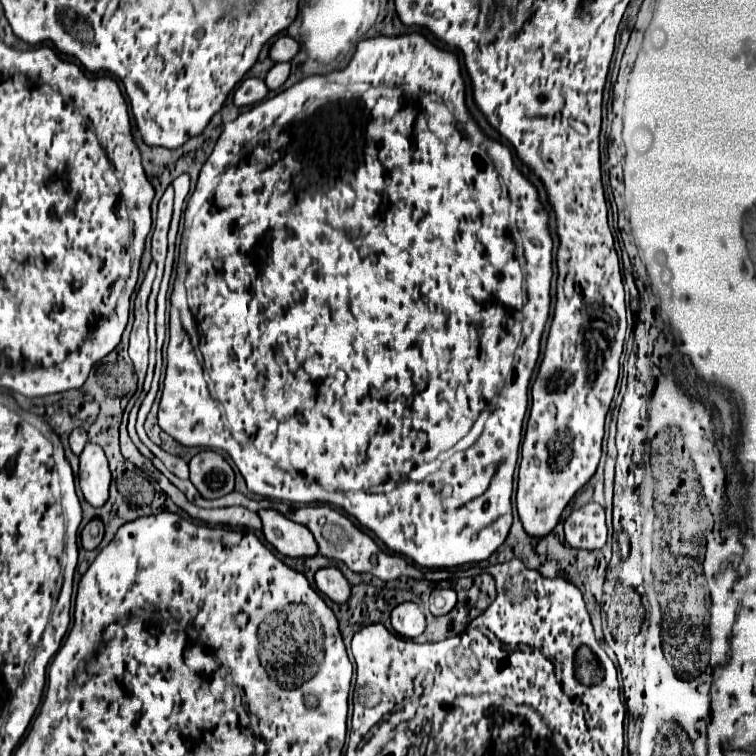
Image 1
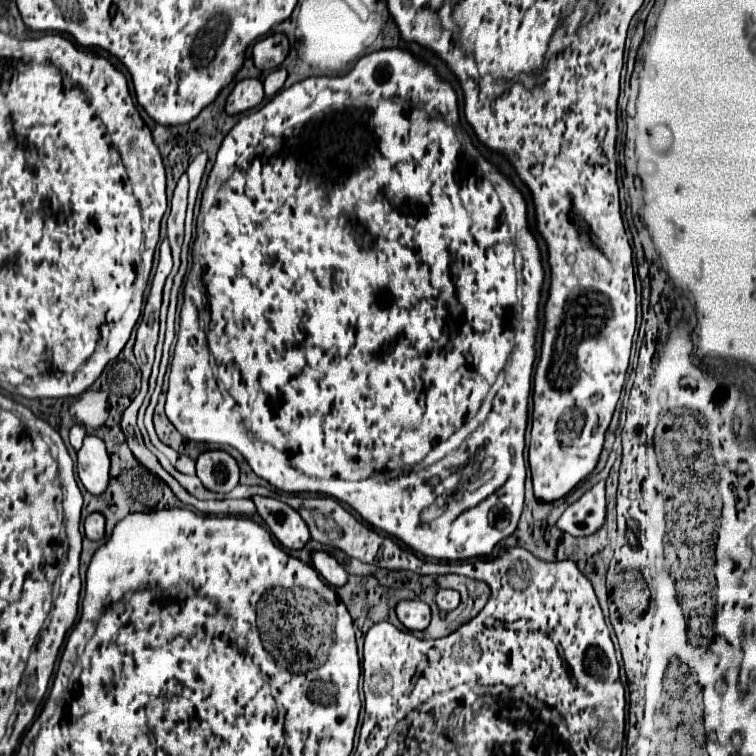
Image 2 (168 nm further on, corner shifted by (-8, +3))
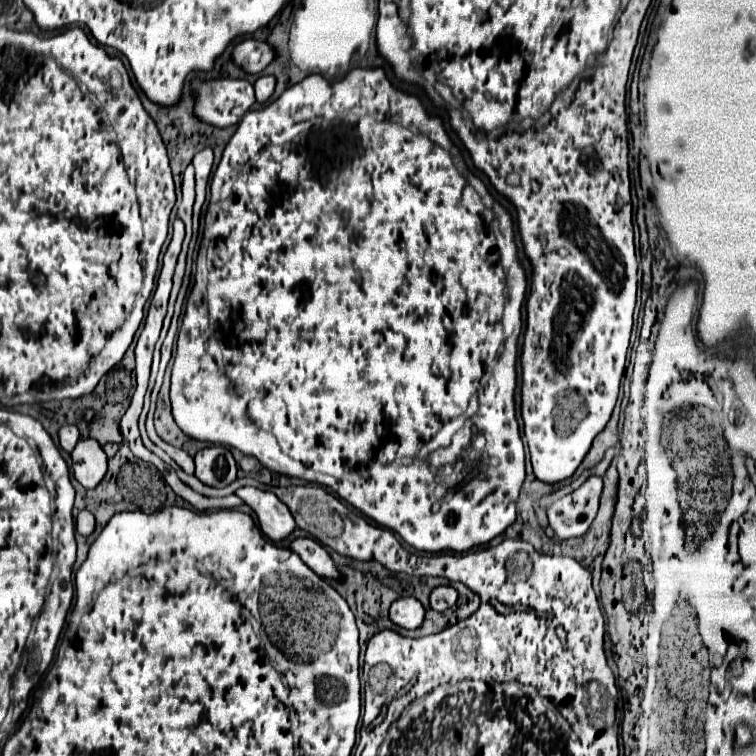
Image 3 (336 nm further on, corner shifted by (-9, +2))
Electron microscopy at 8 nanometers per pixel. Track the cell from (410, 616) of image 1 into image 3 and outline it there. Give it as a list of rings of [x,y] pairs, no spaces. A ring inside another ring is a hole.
[[[397,598],[389,608],[389,618],[393,624],[405,630],[415,630],[423,624],[425,610],[417,598]]]

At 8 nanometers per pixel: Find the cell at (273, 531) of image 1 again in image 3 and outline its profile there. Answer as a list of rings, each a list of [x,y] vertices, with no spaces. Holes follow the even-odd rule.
[[[245,486],[239,488],[235,494],[257,514],[259,528],[267,538],[279,542],[295,530],[295,520],[289,508],[273,492]]]

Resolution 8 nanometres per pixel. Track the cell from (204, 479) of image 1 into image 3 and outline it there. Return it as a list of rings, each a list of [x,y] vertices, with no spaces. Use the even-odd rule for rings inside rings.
[[[209,446],[195,454],[195,476],[215,488],[223,488],[237,478],[237,464],[225,446]]]

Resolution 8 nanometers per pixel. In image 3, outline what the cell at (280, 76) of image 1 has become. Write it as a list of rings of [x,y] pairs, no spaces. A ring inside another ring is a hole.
[[[261,76],[261,78],[253,84],[253,88],[255,88],[255,98],[257,98],[257,102],[259,102],[259,104],[267,102],[267,100],[271,98],[273,90],[275,90],[275,76]]]

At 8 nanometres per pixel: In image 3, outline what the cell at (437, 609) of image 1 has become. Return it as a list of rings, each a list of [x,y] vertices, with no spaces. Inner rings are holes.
[[[437,586],[431,594],[429,594],[429,606],[437,612],[443,612],[447,608],[451,608],[457,600],[457,590],[453,586]]]

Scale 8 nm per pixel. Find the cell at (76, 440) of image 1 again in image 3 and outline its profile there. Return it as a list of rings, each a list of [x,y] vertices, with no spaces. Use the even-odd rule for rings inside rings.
[[[65,424],[65,426],[59,428],[59,444],[61,444],[61,448],[65,452],[71,452],[77,442],[79,442],[79,430],[77,430],[77,426]]]

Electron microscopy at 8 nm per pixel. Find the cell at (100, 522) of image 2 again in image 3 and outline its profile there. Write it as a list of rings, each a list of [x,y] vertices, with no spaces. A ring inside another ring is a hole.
[[[81,510],[81,512],[77,514],[77,518],[75,518],[75,528],[77,528],[79,534],[89,536],[89,534],[93,532],[93,528],[95,528],[95,518],[93,518],[93,514],[87,512],[87,510]]]

